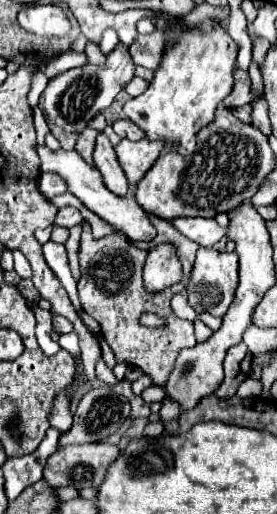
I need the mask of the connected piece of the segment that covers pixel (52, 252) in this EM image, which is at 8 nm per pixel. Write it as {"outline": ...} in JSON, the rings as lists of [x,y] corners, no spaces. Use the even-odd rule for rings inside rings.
{"outline":[[[49,241],[49,243],[43,245],[43,255],[45,255],[45,261],[47,261],[47,265],[51,267],[51,271],[59,277],[61,285],[63,285],[65,291],[69,293],[69,299],[71,299],[73,307],[75,307],[77,311],[81,311],[83,307],[81,307],[79,299],[77,299],[77,281],[73,279],[73,275],[71,275],[71,271],[69,271],[69,261],[67,261],[65,245]]]}

